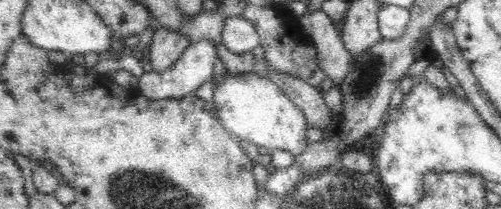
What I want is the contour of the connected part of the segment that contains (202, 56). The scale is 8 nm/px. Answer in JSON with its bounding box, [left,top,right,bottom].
[137,40,218,101]

